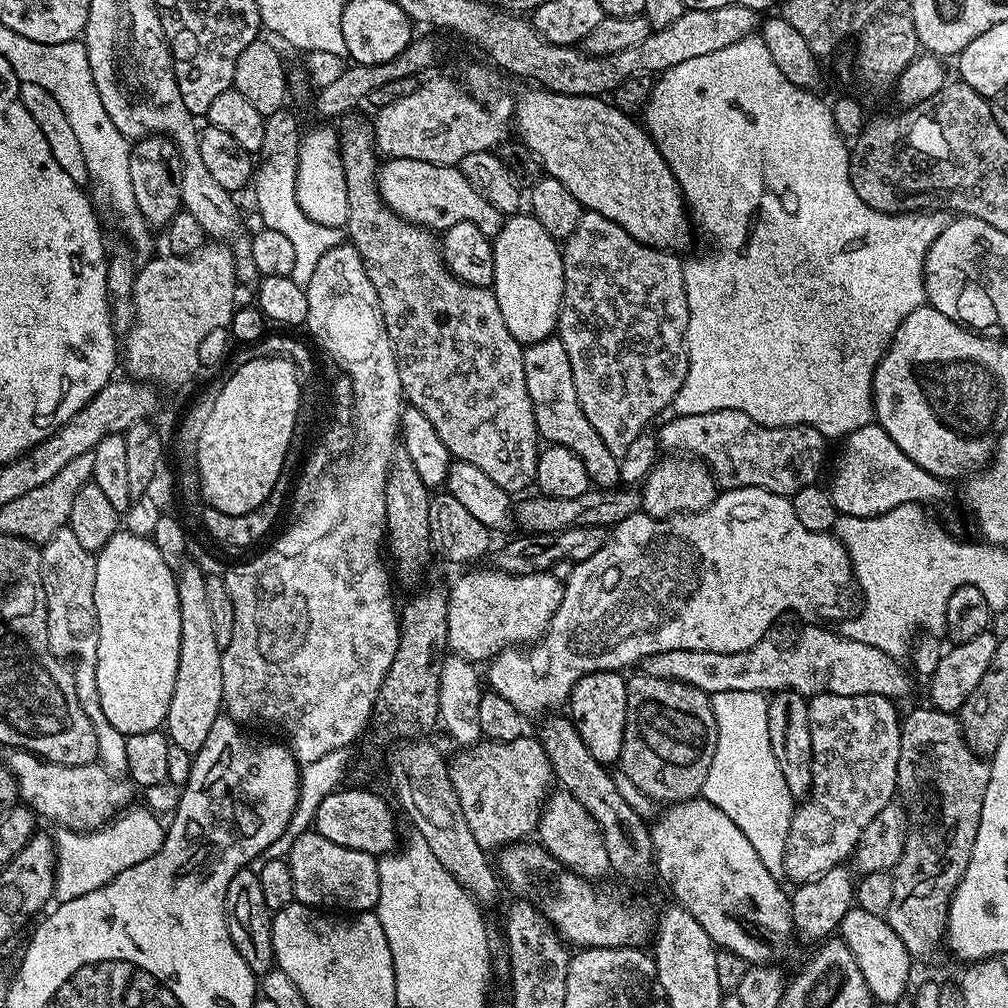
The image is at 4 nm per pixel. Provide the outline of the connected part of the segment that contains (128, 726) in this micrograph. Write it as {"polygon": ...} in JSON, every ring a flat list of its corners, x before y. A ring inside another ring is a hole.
{"polygon":[[118,531,102,550,95,553,96,573,94,574,94,610,98,610,98,698,102,698,102,710,110,721,110,726,125,736,134,734,146,734,157,731,167,721,170,710,170,698,174,694,174,682,178,674,178,650,180,649,180,631,182,630,182,618,178,618,178,590,176,589,176,572,158,554,158,550,152,545,151,539,146,536,135,536,126,531]]}

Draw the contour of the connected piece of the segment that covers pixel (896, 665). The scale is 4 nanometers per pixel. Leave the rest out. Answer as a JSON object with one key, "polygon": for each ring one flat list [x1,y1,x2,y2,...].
{"polygon":[[812,622,796,636,796,641,793,642,789,648,783,648,780,644,775,644,772,638,765,638,759,640,754,646,750,646,750,650,742,650,741,652,735,652,734,654,718,654,714,650,666,650,662,654,654,654,653,656,647,656,645,660,641,660,638,668,643,675,653,676,654,678,666,678,667,680,677,680,683,684,689,684,694,686,698,690,702,690,706,693,713,692,725,692,726,690,750,690,751,692,763,692,765,694,771,694,774,692,783,692,785,690,789,692,801,692,805,698,811,698,818,694,878,694,879,696,886,696,889,700,896,702,899,701,899,696,904,696,912,688,912,680,904,673,904,668,900,665,901,661,897,657,886,654,882,650,878,650,874,646,866,646,866,642,854,642,854,638,846,638,840,635,839,631,833,630,832,632,828,626,821,626,819,623]]}

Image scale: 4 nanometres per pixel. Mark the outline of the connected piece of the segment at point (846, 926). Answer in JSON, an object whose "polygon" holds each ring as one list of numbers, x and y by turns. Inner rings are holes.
{"polygon":[[853,906,846,914,846,918,842,918,838,936,846,942,850,954,854,954,854,962,858,962,862,978,866,978,866,986,872,991,873,1001,880,1003,881,1000,884,1004,898,1003,908,988,914,961,906,946,902,946,902,938,894,934,887,919]]}

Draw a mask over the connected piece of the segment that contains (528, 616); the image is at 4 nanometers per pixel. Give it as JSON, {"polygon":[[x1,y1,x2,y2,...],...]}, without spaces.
{"polygon":[[489,566,482,572,468,572,457,578,456,585,451,585,448,593,448,648,466,660,488,662,505,648,535,642,544,635,563,597,564,585,552,576,551,571,510,574]]}

